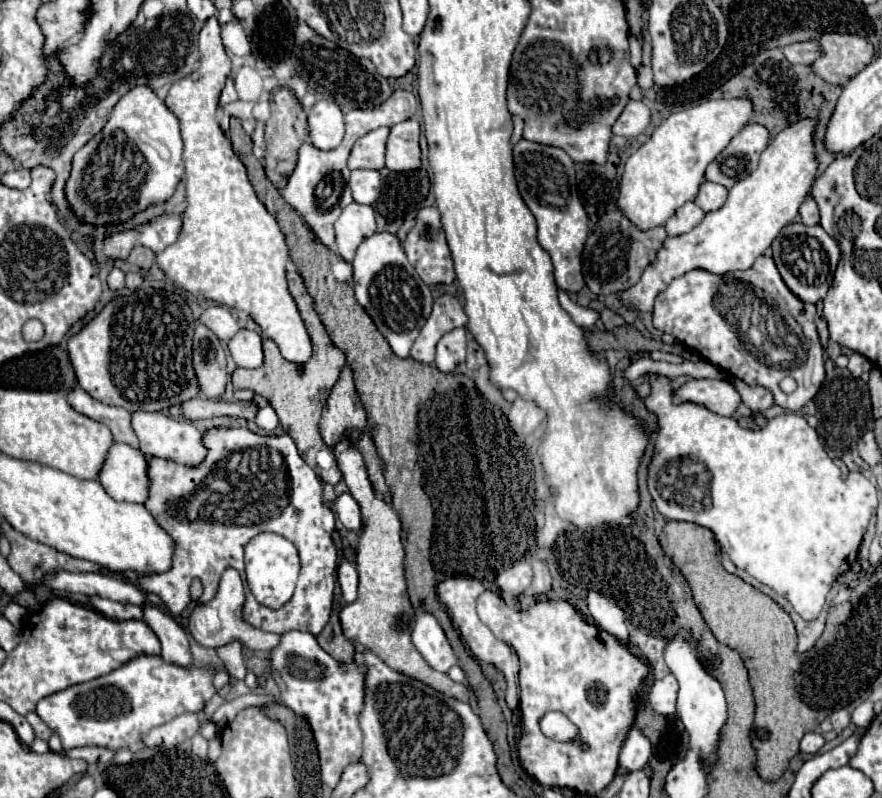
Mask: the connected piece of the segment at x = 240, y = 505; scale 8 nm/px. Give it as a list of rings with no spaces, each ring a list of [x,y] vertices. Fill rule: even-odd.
[[[211,427],[203,433],[203,443],[207,455],[199,465],[193,467],[173,463],[171,459],[157,459],[155,455],[145,455],[151,481],[145,509],[173,539],[173,561],[171,569],[163,573],[141,575],[137,571],[125,571],[119,575],[127,577],[139,589],[159,595],[169,611],[179,615],[191,601],[189,587],[193,579],[201,579],[203,583],[199,603],[209,603],[217,595],[221,573],[227,567],[235,567],[241,573],[245,587],[245,623],[279,635],[293,629],[317,635],[331,615],[337,573],[337,549],[331,539],[331,533],[335,531],[335,513],[323,501],[323,483],[319,485],[319,477],[303,461],[295,441],[287,433],[259,435],[247,427]],[[219,469],[227,471],[225,481],[229,485],[229,493],[225,493],[225,497],[207,497],[207,477],[211,475],[215,479]],[[177,501],[187,501],[187,507],[179,507],[177,511]],[[261,531],[273,531],[287,537],[295,543],[301,557],[297,589],[289,603],[285,603],[281,609],[271,609],[257,603],[246,582],[243,547]]]

